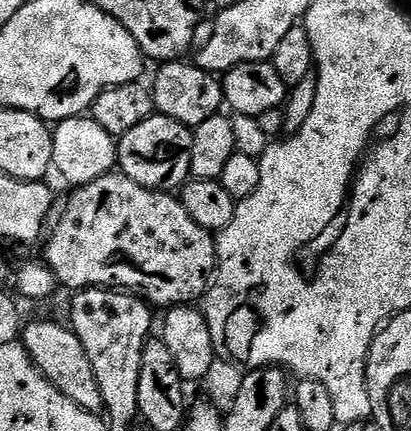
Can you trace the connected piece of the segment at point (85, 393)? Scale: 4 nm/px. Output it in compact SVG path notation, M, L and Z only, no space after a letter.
M37 319L34 323L26 322L19 336L20 342L25 344L31 361L75 405L94 413L105 411L103 395L96 381L95 370L92 368L91 360L87 357L87 351L83 343L73 331L73 328L64 323L52 323L49 319Z

